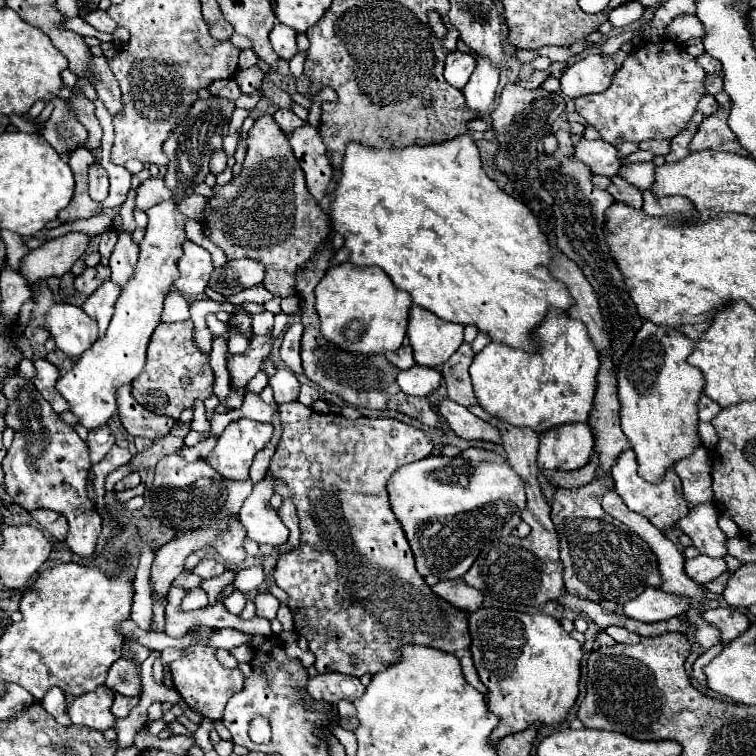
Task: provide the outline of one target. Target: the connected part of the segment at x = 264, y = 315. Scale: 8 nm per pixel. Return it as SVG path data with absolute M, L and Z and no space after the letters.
M264 310L260 314L252 314L252 330L254 334L270 334L274 326L274 314Z

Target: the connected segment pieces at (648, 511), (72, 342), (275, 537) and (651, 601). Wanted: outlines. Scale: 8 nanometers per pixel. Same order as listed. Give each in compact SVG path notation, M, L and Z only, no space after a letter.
M632 448L624 450L624 454L620 454L620 456L616 458L616 464L612 466L612 478L614 478L616 494L624 500L624 504L626 504L632 512L636 512L636 514L648 518L654 526L658 526L658 528L664 530L664 532L670 530L670 528L674 528L674 522L678 522L680 516L684 516L684 514L688 512L688 502L684 500L682 484L680 484L680 478L676 476L676 472L674 472L672 468L668 468L668 470L664 472L662 480L656 482L656 484L644 480L644 478L638 474L638 470L636 470L636 456L634 456L634 450L632 450Z
M68 302L52 304L46 314L46 328L66 356L84 354L98 338L96 322L92 322L82 308Z
M270 478L258 482L252 494L244 500L244 506L238 514L240 522L246 528L246 536L258 544L282 546L288 540L288 528L278 518L276 510L270 506L274 486Z
M646 588L640 596L624 604L624 616L638 622L660 622L672 616L682 616L688 608L684 598L676 598L660 588Z

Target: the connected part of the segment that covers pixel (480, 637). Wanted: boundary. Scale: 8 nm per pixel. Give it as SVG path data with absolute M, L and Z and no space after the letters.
M480 608L468 614L470 636L472 636L472 658L478 670L480 680L488 688L488 708L492 714L500 718L498 726L490 734L492 744L500 738L526 730L528 726L540 722L544 726L554 726L562 722L568 710L574 706L578 698L578 678L580 678L580 660L582 646L576 642L560 622L550 614L522 614L512 610L496 610L496 608Z

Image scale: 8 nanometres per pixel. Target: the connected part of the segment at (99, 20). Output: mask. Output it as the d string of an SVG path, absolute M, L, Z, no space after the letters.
M94 10L92 14L84 16L84 20L86 20L88 24L92 24L96 30L108 32L108 34L114 34L114 30L118 28L118 22L114 22L104 10Z

